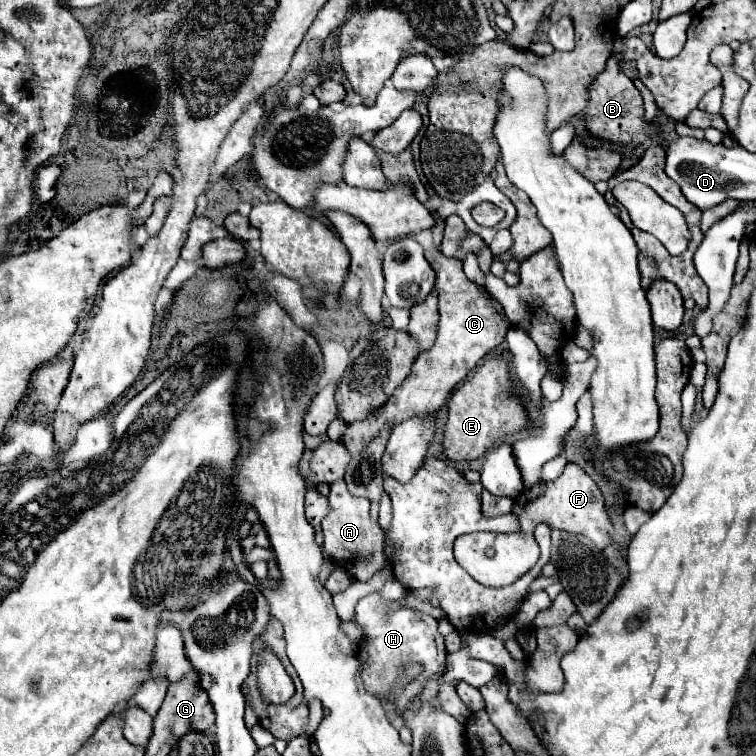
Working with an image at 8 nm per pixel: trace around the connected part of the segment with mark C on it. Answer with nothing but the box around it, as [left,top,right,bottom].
[343,223,511,455]

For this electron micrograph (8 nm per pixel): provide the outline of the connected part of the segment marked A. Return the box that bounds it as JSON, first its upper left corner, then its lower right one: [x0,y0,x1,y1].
[321,479,387,581]

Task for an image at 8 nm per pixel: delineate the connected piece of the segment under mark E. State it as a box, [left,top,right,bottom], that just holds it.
[443,357,533,461]

